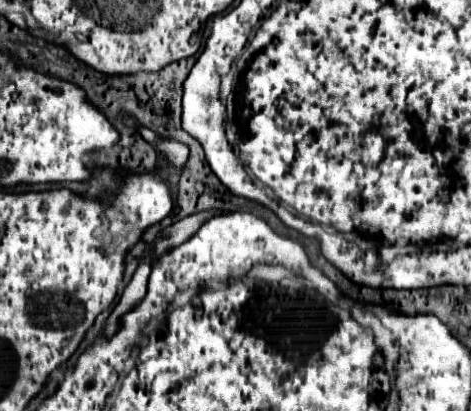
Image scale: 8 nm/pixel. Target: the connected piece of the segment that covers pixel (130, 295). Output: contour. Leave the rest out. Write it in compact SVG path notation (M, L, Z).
M145 259L145 263L139 265L139 269L135 271L133 279L131 279L129 285L125 287L125 291L123 291L123 295L121 295L121 301L119 301L117 307L113 309L111 317L107 319L107 327L113 327L113 319L119 319L119 315L123 315L125 311L129 311L131 307L135 307L135 305L143 299L143 295L145 295L145 291L147 291L149 271L151 271L149 259Z

